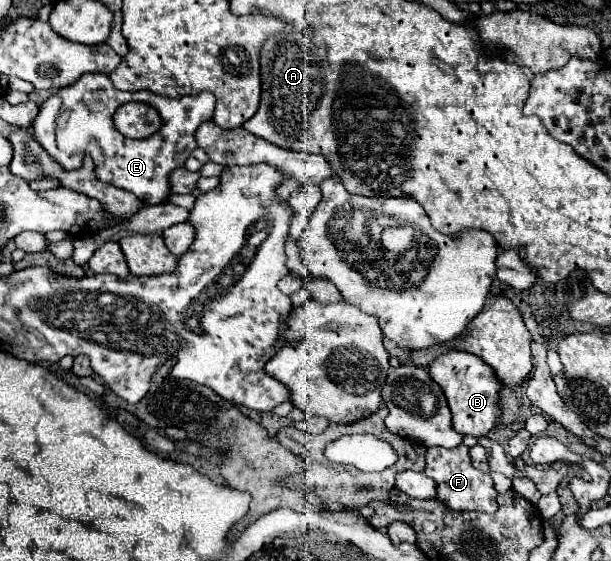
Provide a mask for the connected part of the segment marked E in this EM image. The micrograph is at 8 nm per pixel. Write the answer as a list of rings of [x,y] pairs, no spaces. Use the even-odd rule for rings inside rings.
[[[87,73],[73,85],[59,89],[41,105],[31,131],[41,147],[67,171],[79,169],[83,165],[83,157],[89,155],[95,163],[99,181],[131,191],[143,203],[157,205],[169,197],[169,173],[183,167],[189,153],[197,147],[195,129],[213,117],[213,109],[215,97],[209,91],[195,97],[169,99],[153,95],[151,91],[119,91],[113,87],[107,75]],[[131,101],[144,102],[158,110],[163,118],[163,127],[155,135],[145,139],[129,139],[117,131],[113,115],[121,105]]]

